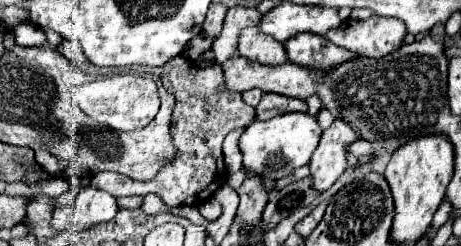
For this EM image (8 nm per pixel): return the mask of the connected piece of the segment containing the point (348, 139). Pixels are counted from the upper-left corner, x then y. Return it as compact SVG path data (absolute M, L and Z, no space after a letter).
M336 118L332 126L324 130L322 140L310 160L314 186L320 188L320 192L328 190L344 174L348 168L348 146L356 140L362 140L362 136L342 118Z

